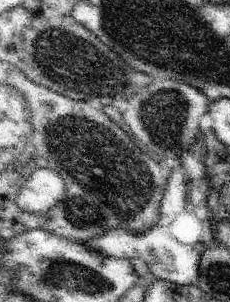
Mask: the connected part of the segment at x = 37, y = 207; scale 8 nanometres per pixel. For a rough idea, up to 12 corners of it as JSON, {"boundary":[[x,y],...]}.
{"boundary":[[39,168],[27,182],[22,208],[52,210],[67,193],[65,178]]}

